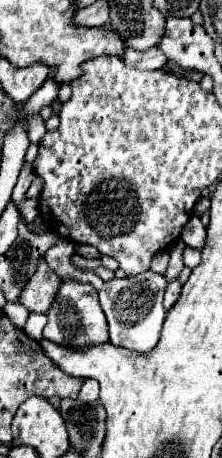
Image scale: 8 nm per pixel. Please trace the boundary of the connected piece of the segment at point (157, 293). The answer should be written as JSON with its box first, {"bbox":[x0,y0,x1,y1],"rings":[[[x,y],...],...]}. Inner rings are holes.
{"bbox":[100,271,166,353],"rings":[[[154,271],[106,281],[104,287],[100,289],[100,305],[108,319],[110,341],[114,341],[118,347],[126,347],[140,353],[152,351],[160,339],[160,329],[166,317],[164,289],[166,289],[164,275],[158,275]]]}

